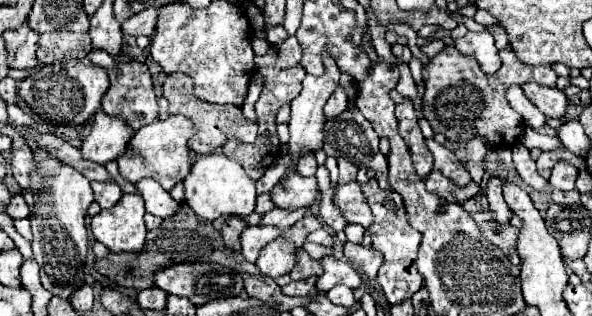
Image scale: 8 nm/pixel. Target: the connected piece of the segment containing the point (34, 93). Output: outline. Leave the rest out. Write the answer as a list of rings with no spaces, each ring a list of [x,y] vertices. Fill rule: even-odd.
[[[83,58],[83,60],[67,60],[41,66],[37,72],[29,74],[19,84],[19,96],[39,118],[43,118],[53,126],[59,124],[81,126],[101,108],[101,98],[107,92],[107,88],[109,88],[107,72],[95,66],[89,58]]]

